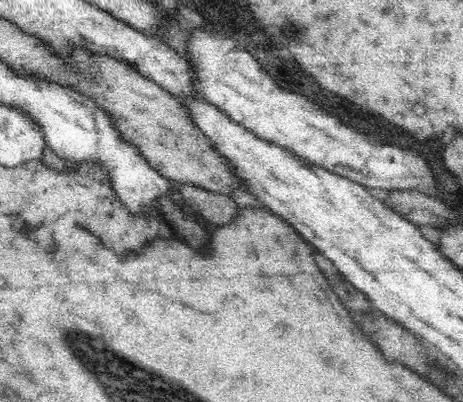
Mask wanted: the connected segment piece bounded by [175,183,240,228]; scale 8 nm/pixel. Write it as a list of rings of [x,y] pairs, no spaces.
[[[175,183],[177,198],[191,206],[192,210],[204,217],[208,224],[217,228],[230,224],[240,208],[230,196],[212,192],[188,183]]]

